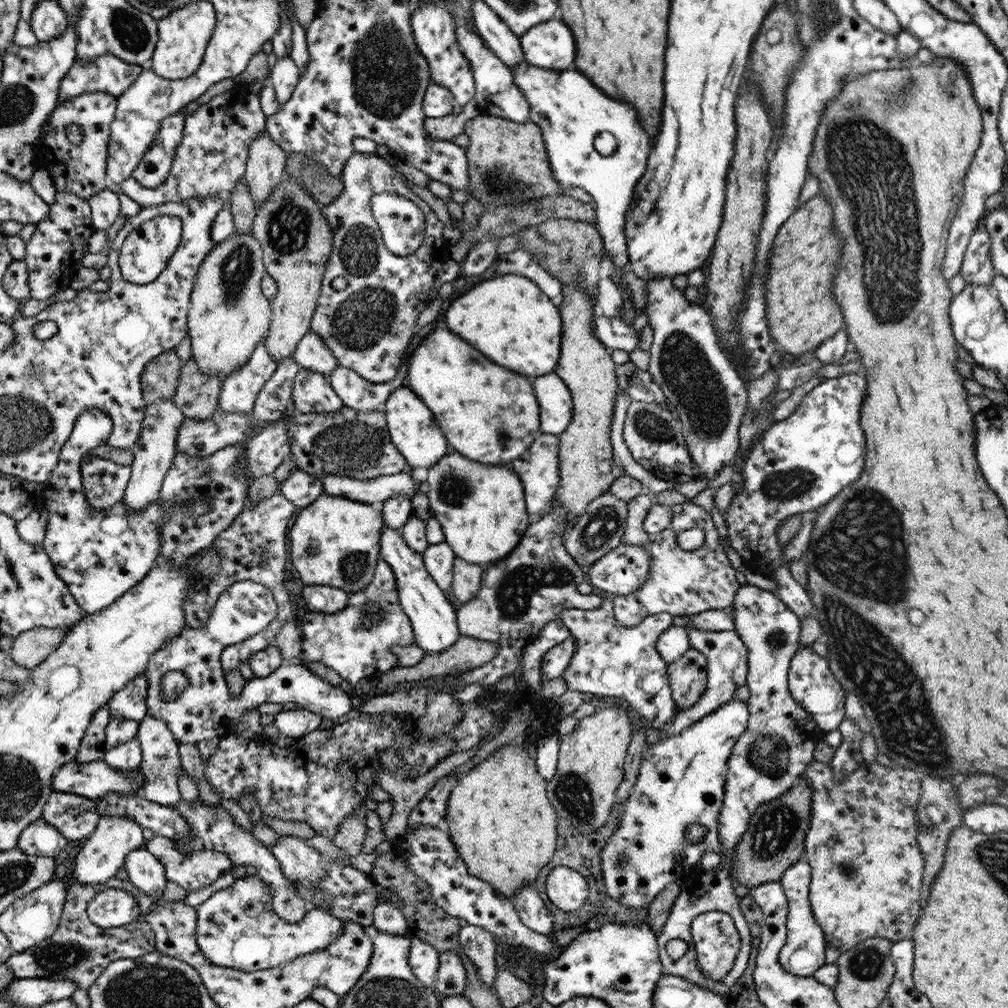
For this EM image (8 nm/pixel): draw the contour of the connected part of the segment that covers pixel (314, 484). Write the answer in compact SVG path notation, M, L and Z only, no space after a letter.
M298 467L280 484L280 489L281 494L300 511L324 493L322 481Z

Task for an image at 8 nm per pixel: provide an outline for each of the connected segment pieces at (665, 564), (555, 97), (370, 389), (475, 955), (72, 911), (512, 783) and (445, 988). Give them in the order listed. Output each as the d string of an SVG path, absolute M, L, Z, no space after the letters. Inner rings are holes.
M694 503L676 504L670 508L673 514L670 526L656 533L649 548L652 560L648 580L635 592L614 597L614 620L622 629L640 624L646 616L664 612L692 618L706 610L731 610L736 591L741 587L736 570L721 545L711 513ZM689 528L701 528L705 532L704 544L696 550L682 550L677 545L677 532Z
M521 62L512 68L512 74L531 104L530 121L541 129L554 179L565 193L571 188L584 189L593 198L591 204L597 212L596 225L603 238L605 260L617 268L618 286L624 296L620 319L632 322L638 315L625 292L621 270L629 263L625 219L653 148L648 134L640 126L636 109L630 103L604 94L575 68L546 70ZM600 132L616 136L617 148L612 156L602 156L594 150L594 138Z
M404 354L397 375L387 383L372 384L364 380L357 372L337 363L335 370L328 376L334 393L345 406L356 410L379 410L388 396L404 384L409 367L409 358Z
M468 923L466 926L461 927L459 939L468 958L471 958L477 966L477 973L483 983L486 983L487 987L493 990L497 971L494 956L496 956L498 941L495 936L485 928Z
M110 878L104 883L96 885L80 885L80 883L72 884L67 889L67 902L64 903L62 918L59 920L59 928L50 938L44 939L42 943L38 943L33 949L24 952L12 953L7 965L15 974L16 979L36 978L50 980L71 980L77 984L78 989L87 990L96 983L96 980L106 970L112 962L118 959L135 959L147 955L155 950L155 932L151 924L144 920L136 919L136 922L110 928L100 928L99 925L92 924L90 917L87 915L87 908L91 904L91 900L110 887L121 888L122 886L136 886L128 880L118 880L118 878Z
M512 743L496 750L491 753L490 756L481 760L475 767L464 772L464 774L460 774L455 787L450 791L447 800L447 811L445 812L445 821L448 823L451 841L455 844L458 852L465 860L465 865L468 867L470 875L490 883L496 892L499 892L508 898L512 898L521 886L530 885L532 880L536 880L540 868L546 866L546 864L552 860L552 856L554 856L554 852L556 852L558 819L559 816L556 814L555 808L552 806L547 795L547 780L537 771L535 759L529 755L528 749L522 746L522 744Z
M454 951L439 953L439 969L433 988L440 997L462 995L467 974L463 960Z

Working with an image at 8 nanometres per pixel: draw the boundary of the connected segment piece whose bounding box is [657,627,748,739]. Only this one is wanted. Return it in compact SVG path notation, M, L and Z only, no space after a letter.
M691 627L688 629L689 643L692 648L702 652L707 661L707 683L703 695L696 701L695 705L684 710L678 708L676 714L666 723L662 730L657 730L659 739L666 739L680 735L686 729L692 727L695 722L702 720L704 716L714 712L723 704L730 702L734 698L734 692L739 686L744 686L747 681L748 671L748 651L736 630L726 630L721 632L700 631Z

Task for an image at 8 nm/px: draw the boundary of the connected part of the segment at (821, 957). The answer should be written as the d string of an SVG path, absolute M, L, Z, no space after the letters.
M798 860L784 872L779 883L783 886L788 901L787 941L779 952L779 963L786 972L800 978L812 977L821 966L825 965L825 950L828 945L822 927L814 918L809 901L809 884L811 883L811 866L808 862Z

